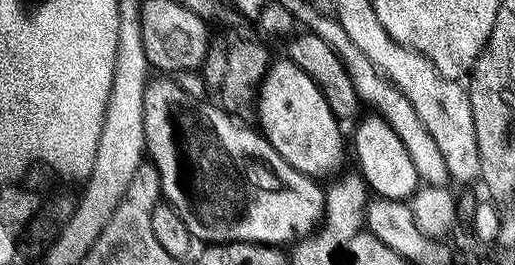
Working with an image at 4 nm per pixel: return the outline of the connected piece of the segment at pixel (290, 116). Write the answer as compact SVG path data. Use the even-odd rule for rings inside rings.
M287 57L274 58L261 78L256 115L261 122L260 133L277 150L279 157L299 173L321 181L324 175L333 177L342 170L345 147L347 151L346 136L345 139L341 136L342 124L331 113L319 85L315 85L315 81L311 81L311 77Z

